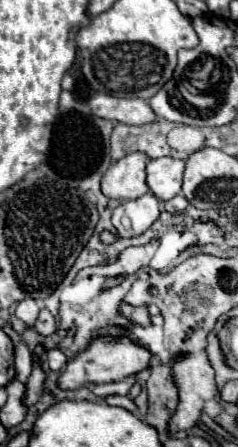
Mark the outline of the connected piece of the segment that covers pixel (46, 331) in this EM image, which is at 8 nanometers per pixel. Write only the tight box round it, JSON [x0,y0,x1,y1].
[33,308,57,336]

